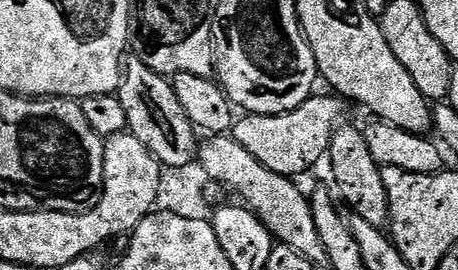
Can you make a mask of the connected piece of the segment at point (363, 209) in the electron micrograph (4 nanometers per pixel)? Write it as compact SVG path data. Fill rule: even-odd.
M342 125L333 133L329 145L327 163L333 169L333 178L337 181L336 193L346 207L350 206L353 214L363 216L367 224L375 224L382 228L389 225L389 201L387 188L383 188L381 167L378 166L375 156L371 156L371 148L367 148L367 140L360 129Z

